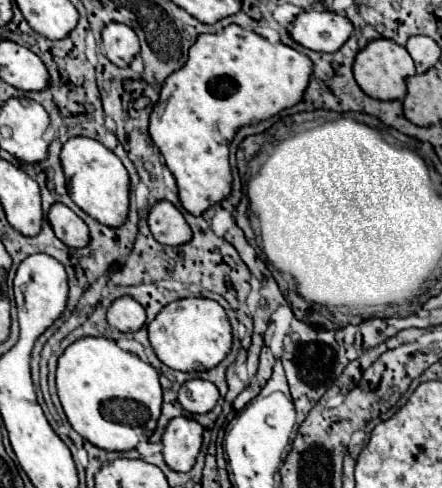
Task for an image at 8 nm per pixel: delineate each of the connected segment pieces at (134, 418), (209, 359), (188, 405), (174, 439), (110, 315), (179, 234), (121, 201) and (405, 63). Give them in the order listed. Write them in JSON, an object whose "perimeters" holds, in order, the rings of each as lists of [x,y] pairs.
{"perimeters":[[[[81,338],[73,342],[57,362],[57,392],[73,430],[97,448],[109,452],[133,450],[139,442],[149,440],[157,428],[161,416],[161,384],[157,370],[143,362],[139,356],[121,350],[113,340],[107,338]]],[[[185,298],[167,304],[147,326],[149,342],[157,358],[181,372],[199,372],[215,368],[231,350],[231,324],[225,310],[207,298]]],[[[189,380],[179,390],[179,404],[191,414],[207,414],[215,408],[219,400],[219,390],[207,380]]],[[[173,418],[163,434],[163,458],[169,468],[189,472],[201,450],[203,426],[193,418]]],[[[123,296],[115,300],[107,312],[107,322],[111,328],[117,328],[119,332],[137,332],[145,324],[147,316],[139,302],[135,302],[131,296]]],[[[167,200],[157,202],[149,212],[149,228],[159,244],[181,246],[191,240],[191,228],[183,214]]],[[[69,138],[61,152],[61,164],[67,178],[71,200],[97,222],[117,228],[127,220],[129,212],[129,174],[121,160],[93,138]]],[[[381,38],[381,40],[373,40],[367,48],[363,48],[357,54],[353,72],[355,72],[357,84],[361,86],[361,90],[367,96],[371,96],[375,100],[403,100],[407,94],[405,78],[415,74],[415,64],[403,46],[395,44],[393,40]]]]}

